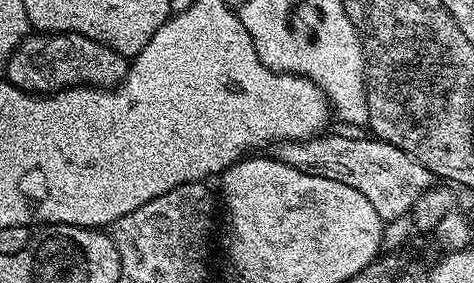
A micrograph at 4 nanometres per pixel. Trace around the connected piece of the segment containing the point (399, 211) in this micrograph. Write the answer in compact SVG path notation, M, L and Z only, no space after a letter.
M321 134L311 136L309 140L285 140L275 145L274 156L283 164L303 172L354 186L354 190L358 190L358 194L374 206L380 219L385 222L411 213L414 202L418 202L424 191L433 187L434 177L430 170L410 158L410 154L398 150L398 146L390 146L386 141L375 138L364 139L360 136L342 138Z

